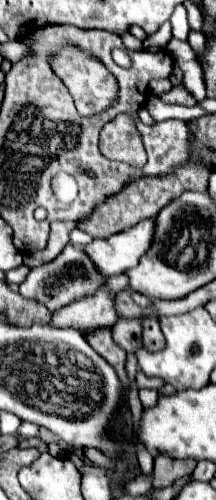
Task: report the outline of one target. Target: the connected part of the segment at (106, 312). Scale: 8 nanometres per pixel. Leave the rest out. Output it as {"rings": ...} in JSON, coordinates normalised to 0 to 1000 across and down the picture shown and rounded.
{"rings":[[[537,550],[500,558],[435,590],[380,594],[241,630],[241,650],[259,654],[352,654],[361,662],[407,662],[417,654],[519,654],[556,634],[528,614],[528,598],[556,582],[593,578],[593,550]]]}

